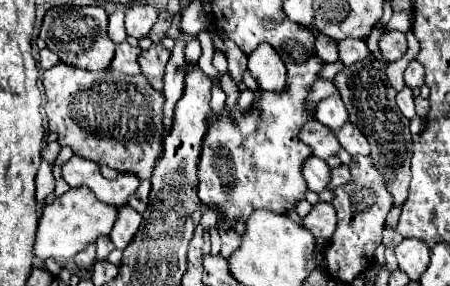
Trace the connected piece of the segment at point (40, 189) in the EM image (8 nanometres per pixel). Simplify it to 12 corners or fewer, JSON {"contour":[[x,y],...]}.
{"contour":[[41,160],[35,176],[37,202],[55,188],[53,166]]}

